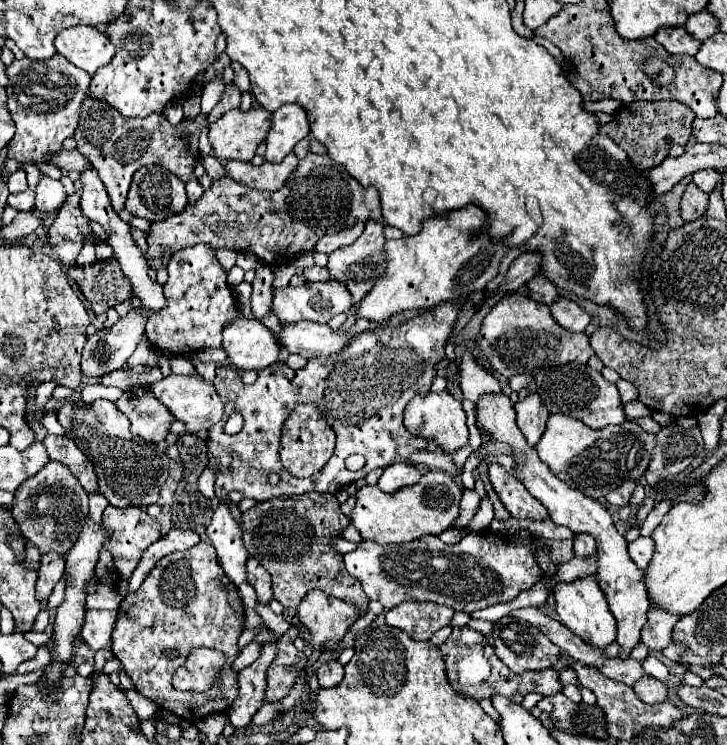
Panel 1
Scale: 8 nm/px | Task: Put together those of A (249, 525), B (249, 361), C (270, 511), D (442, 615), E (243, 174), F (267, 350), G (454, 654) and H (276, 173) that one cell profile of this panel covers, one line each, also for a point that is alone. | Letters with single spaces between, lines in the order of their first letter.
A C
B F
D
E H
G

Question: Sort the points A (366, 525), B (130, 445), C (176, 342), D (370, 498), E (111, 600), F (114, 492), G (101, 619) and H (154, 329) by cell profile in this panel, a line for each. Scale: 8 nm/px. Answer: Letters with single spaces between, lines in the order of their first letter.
A D
B F
C H
E
G

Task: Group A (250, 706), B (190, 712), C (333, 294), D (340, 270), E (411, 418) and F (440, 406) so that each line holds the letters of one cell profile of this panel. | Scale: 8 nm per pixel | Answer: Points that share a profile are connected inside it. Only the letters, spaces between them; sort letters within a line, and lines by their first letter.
A
B
C
D
E F

